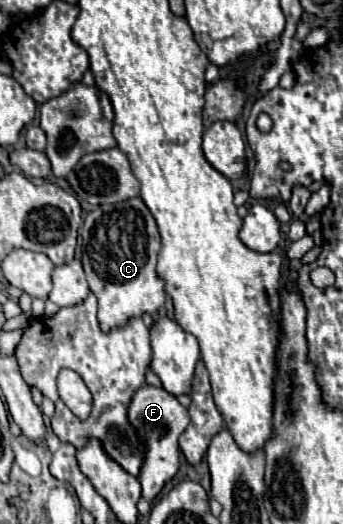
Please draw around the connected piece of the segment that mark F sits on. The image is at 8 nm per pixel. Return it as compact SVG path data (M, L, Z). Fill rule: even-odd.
M145 385L135 393L135 397L131 401L129 421L147 445L145 463L141 467L139 483L143 487L143 499L153 501L161 493L163 485L167 481L171 481L175 477L175 473L179 471L179 445L177 445L177 439L185 431L185 427L189 425L189 415L187 415L187 409L177 401L175 395L169 395L165 389Z

